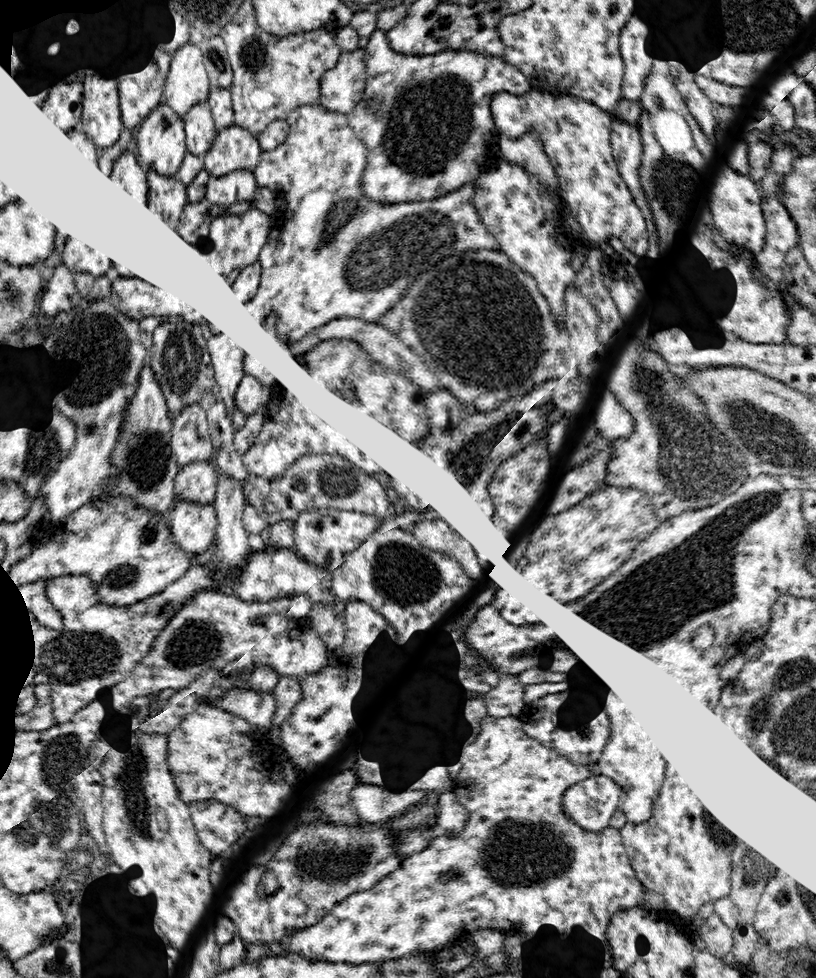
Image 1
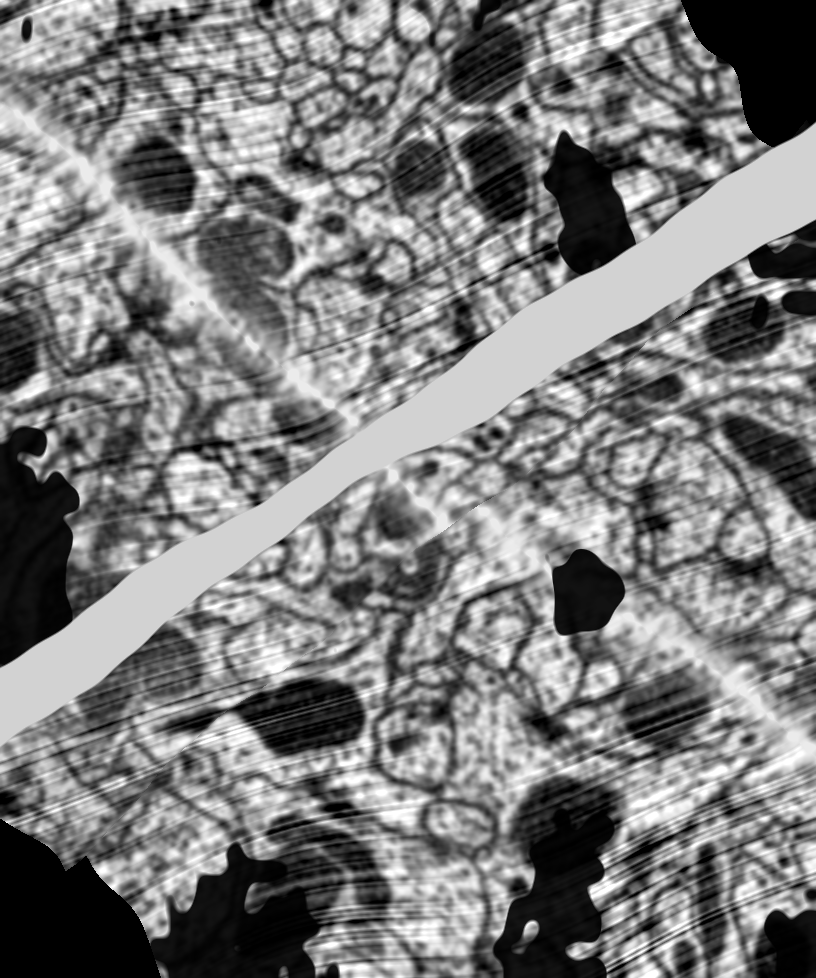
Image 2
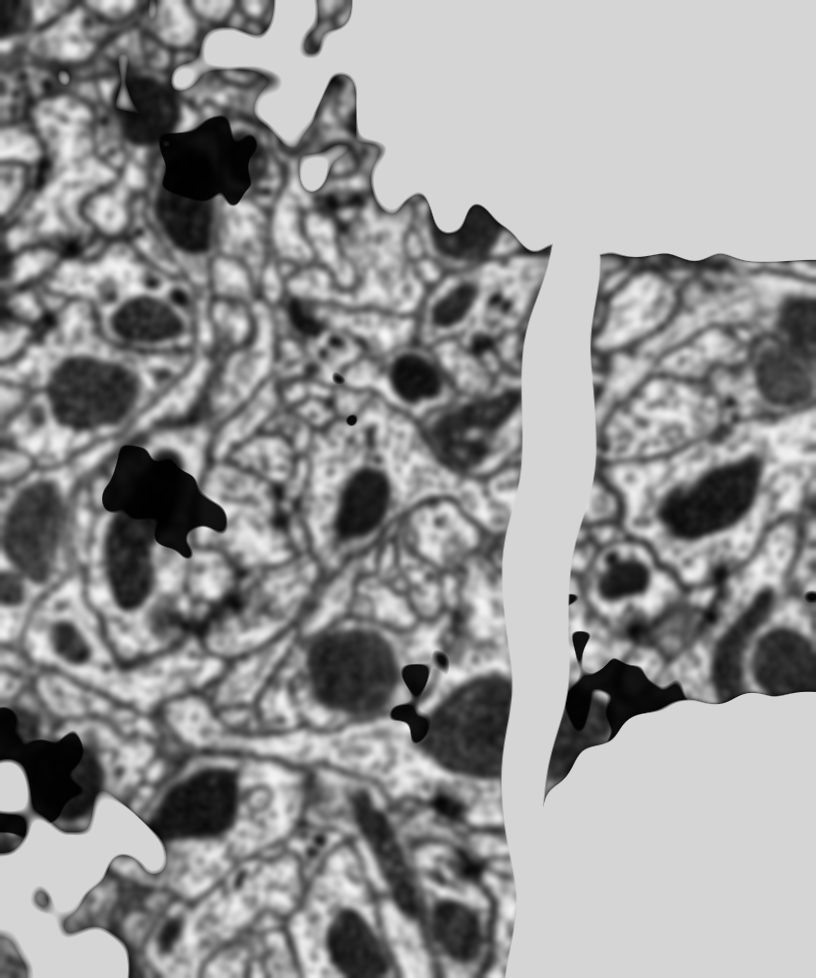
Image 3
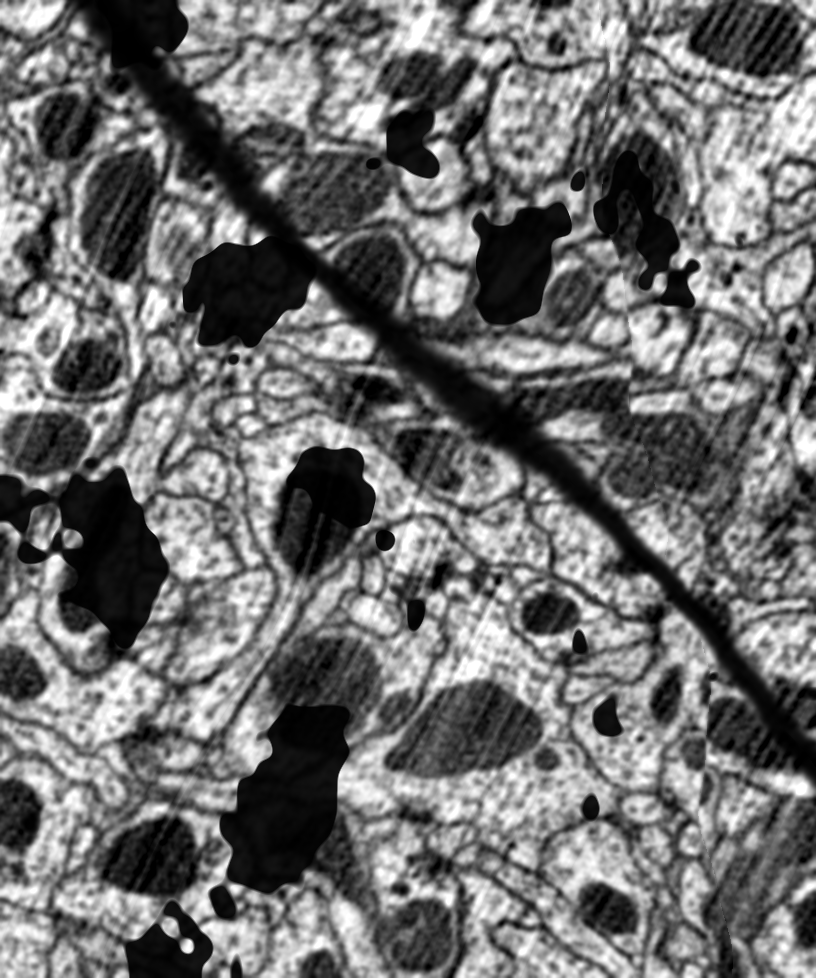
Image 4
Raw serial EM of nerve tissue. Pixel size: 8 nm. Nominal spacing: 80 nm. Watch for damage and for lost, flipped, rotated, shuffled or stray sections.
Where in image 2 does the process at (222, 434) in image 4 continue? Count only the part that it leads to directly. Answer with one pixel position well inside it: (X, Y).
(598, 456)

